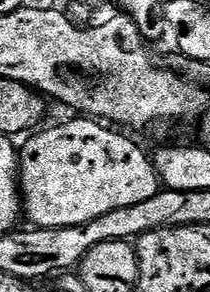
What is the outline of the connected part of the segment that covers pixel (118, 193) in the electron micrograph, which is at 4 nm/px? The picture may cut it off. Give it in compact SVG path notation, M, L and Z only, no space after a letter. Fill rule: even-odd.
M77 116L74 119L74 122L61 122L50 130L38 129L32 135L34 138L25 147L20 147L21 204L24 217L29 217L34 227L58 230L88 224L91 220L99 220L99 216L107 216L107 212L115 212L115 208L127 208L127 204L151 200L151 196L155 196L159 189L157 169L153 166L152 157L148 153L145 155L131 139L124 138L121 135L124 133L88 116Z

